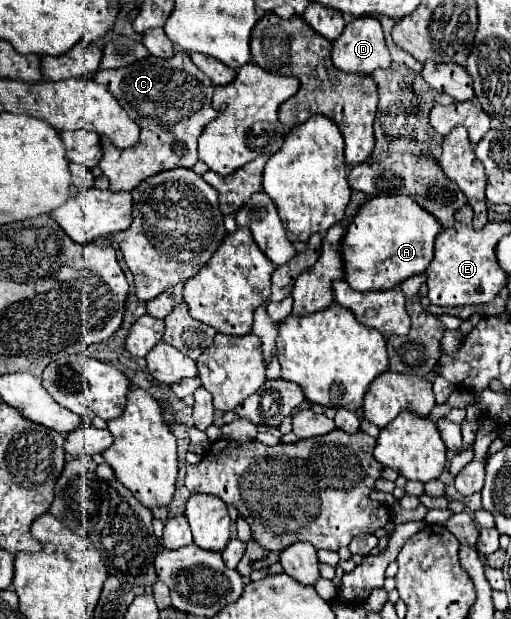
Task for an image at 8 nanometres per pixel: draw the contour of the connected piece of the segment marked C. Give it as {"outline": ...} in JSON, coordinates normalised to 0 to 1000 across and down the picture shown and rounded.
{"outline":[[[344,84],[341,94],[333,94],[333,97],[290,90],[286,97],[266,100],[258,107],[247,107],[247,110],[192,113],[184,129],[192,136],[204,136],[223,152],[223,158],[239,168],[239,174],[250,181],[250,187],[278,210],[274,213],[274,229],[258,239],[247,239],[247,242],[231,242],[219,233],[211,233],[211,226],[200,226],[204,252],[200,252],[192,268],[215,288],[215,307],[219,310],[254,310],[278,291],[286,291],[286,288],[294,288],[309,278],[352,271],[352,268],[376,271],[387,262],[387,246],[384,246],[387,220],[395,216],[403,200],[411,200],[427,187],[427,178],[415,174],[415,145],[419,145],[419,139],[415,139],[411,126],[380,107],[380,100],[372,97],[372,90],[364,84]]]}

